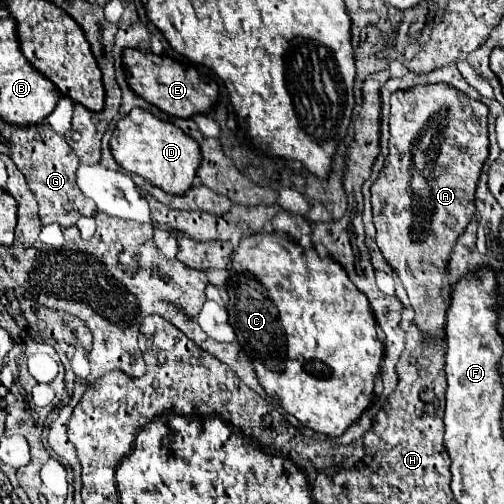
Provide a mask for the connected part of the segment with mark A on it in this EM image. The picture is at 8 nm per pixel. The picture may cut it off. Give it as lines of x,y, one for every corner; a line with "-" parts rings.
446,83
416,85
406,91
396,91
392,95
390,107
390,153
382,171
378,173
378,179
372,183
372,211
378,231
376,243
408,291
410,305
416,313
416,325
422,331
438,337
448,307
440,297
444,279
448,275
448,257
452,253
454,241
464,233
468,221
472,219
476,183
482,171
482,163
488,157
486,117
488,107
484,103
470,99
454,87
446,87

